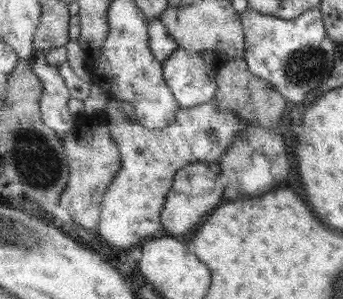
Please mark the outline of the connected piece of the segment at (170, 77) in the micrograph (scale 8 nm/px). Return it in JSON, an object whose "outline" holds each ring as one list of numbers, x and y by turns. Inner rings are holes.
{"outline":[[177,47,162,63,162,76,177,105,193,107,213,100,215,62,196,51]]}

